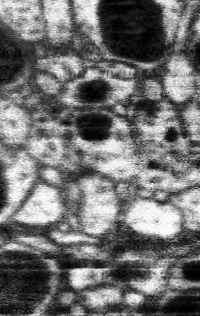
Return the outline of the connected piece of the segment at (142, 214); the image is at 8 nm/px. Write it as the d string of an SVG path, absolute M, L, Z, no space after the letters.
M138 197L130 205L126 212L124 212L123 223L127 226L130 232L148 240L172 241L184 232L184 215L182 211L174 206L169 200L160 202L154 198Z

